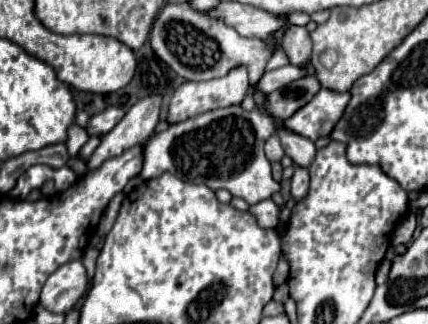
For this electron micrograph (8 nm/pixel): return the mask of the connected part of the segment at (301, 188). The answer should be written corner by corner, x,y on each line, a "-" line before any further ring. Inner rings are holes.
296,167
294,177
292,177
292,197
296,201
304,199
304,195
308,195
308,187
310,187
310,177
308,177
308,169

